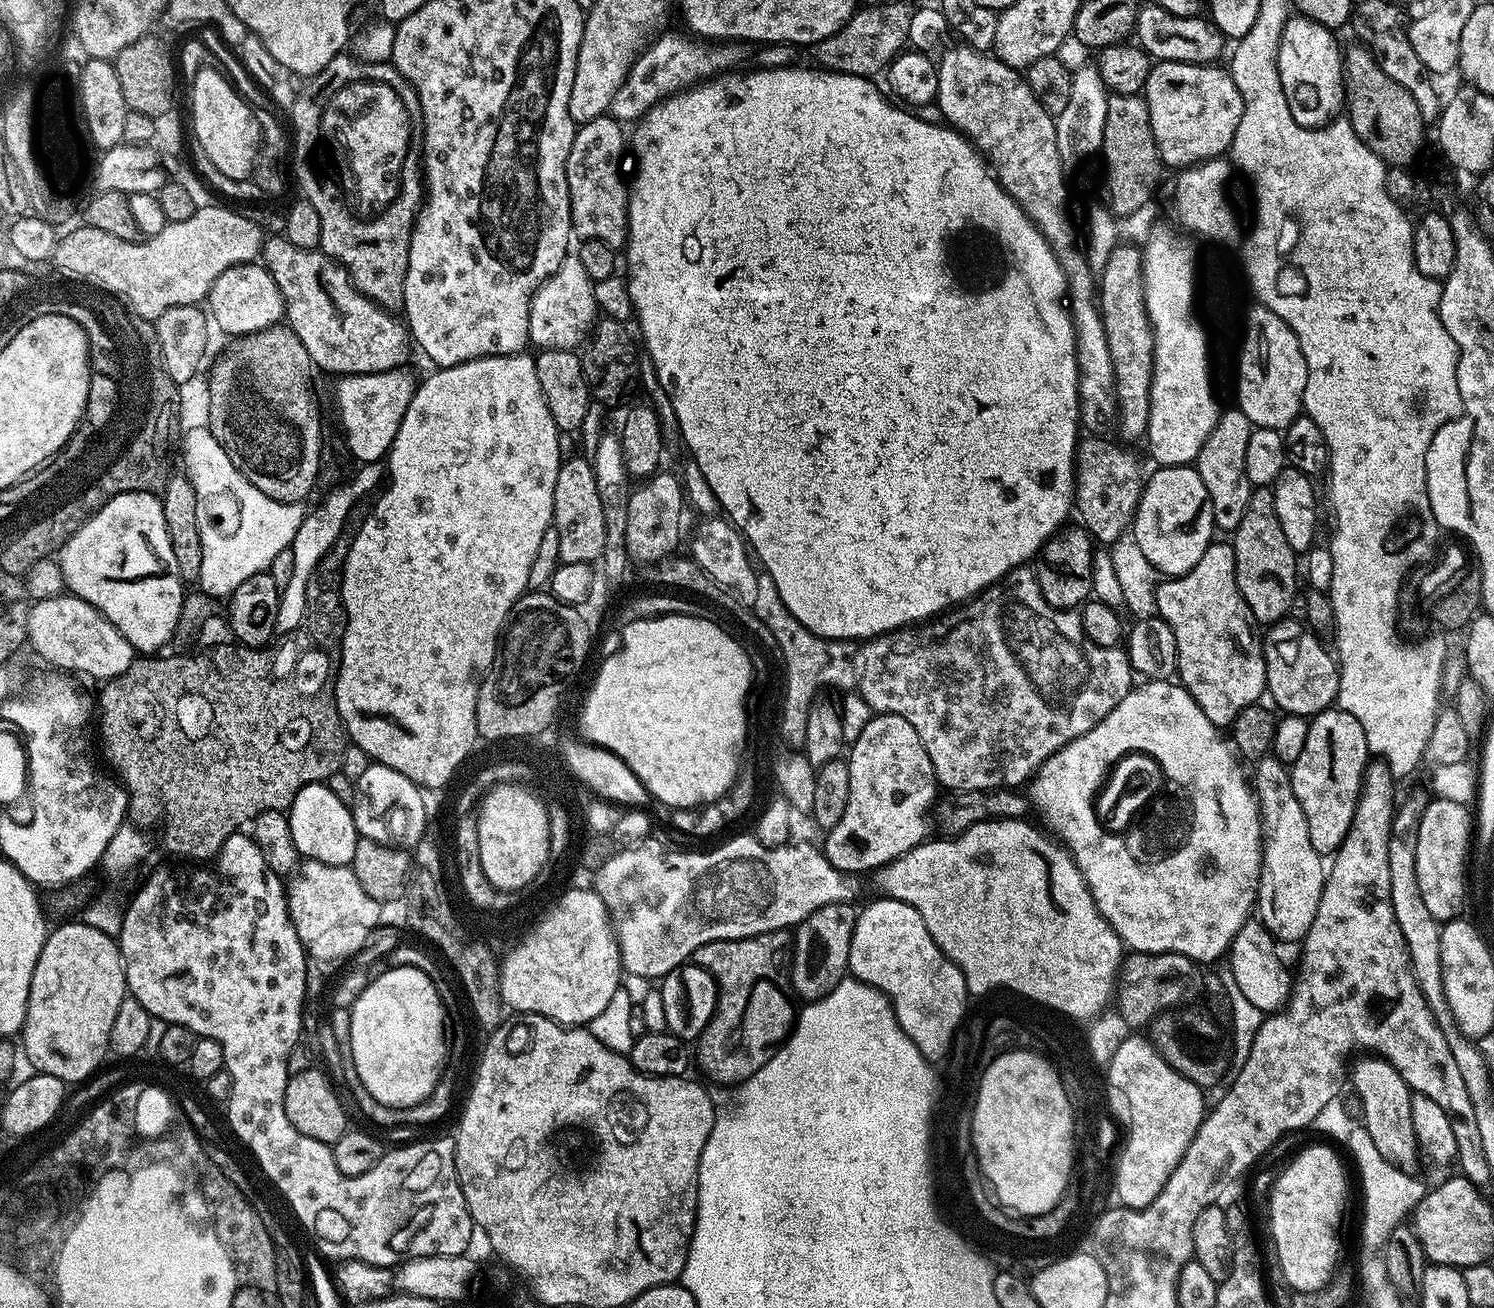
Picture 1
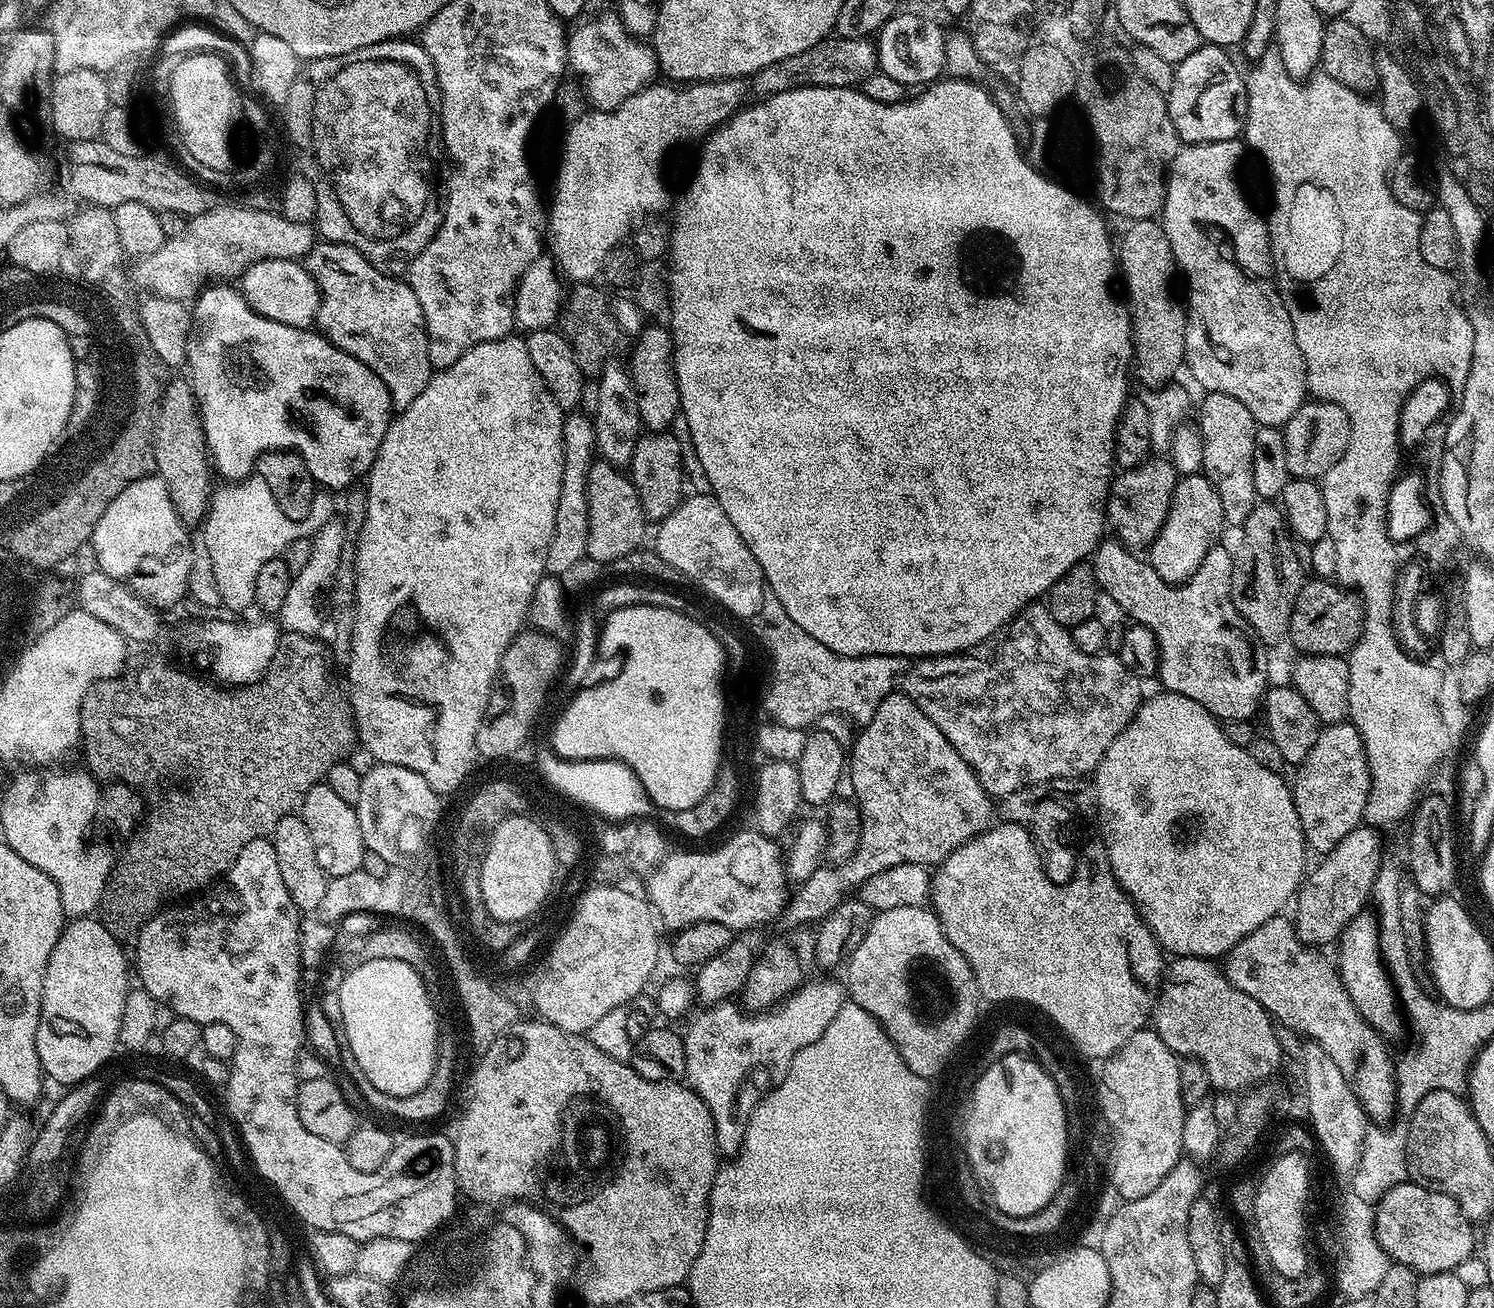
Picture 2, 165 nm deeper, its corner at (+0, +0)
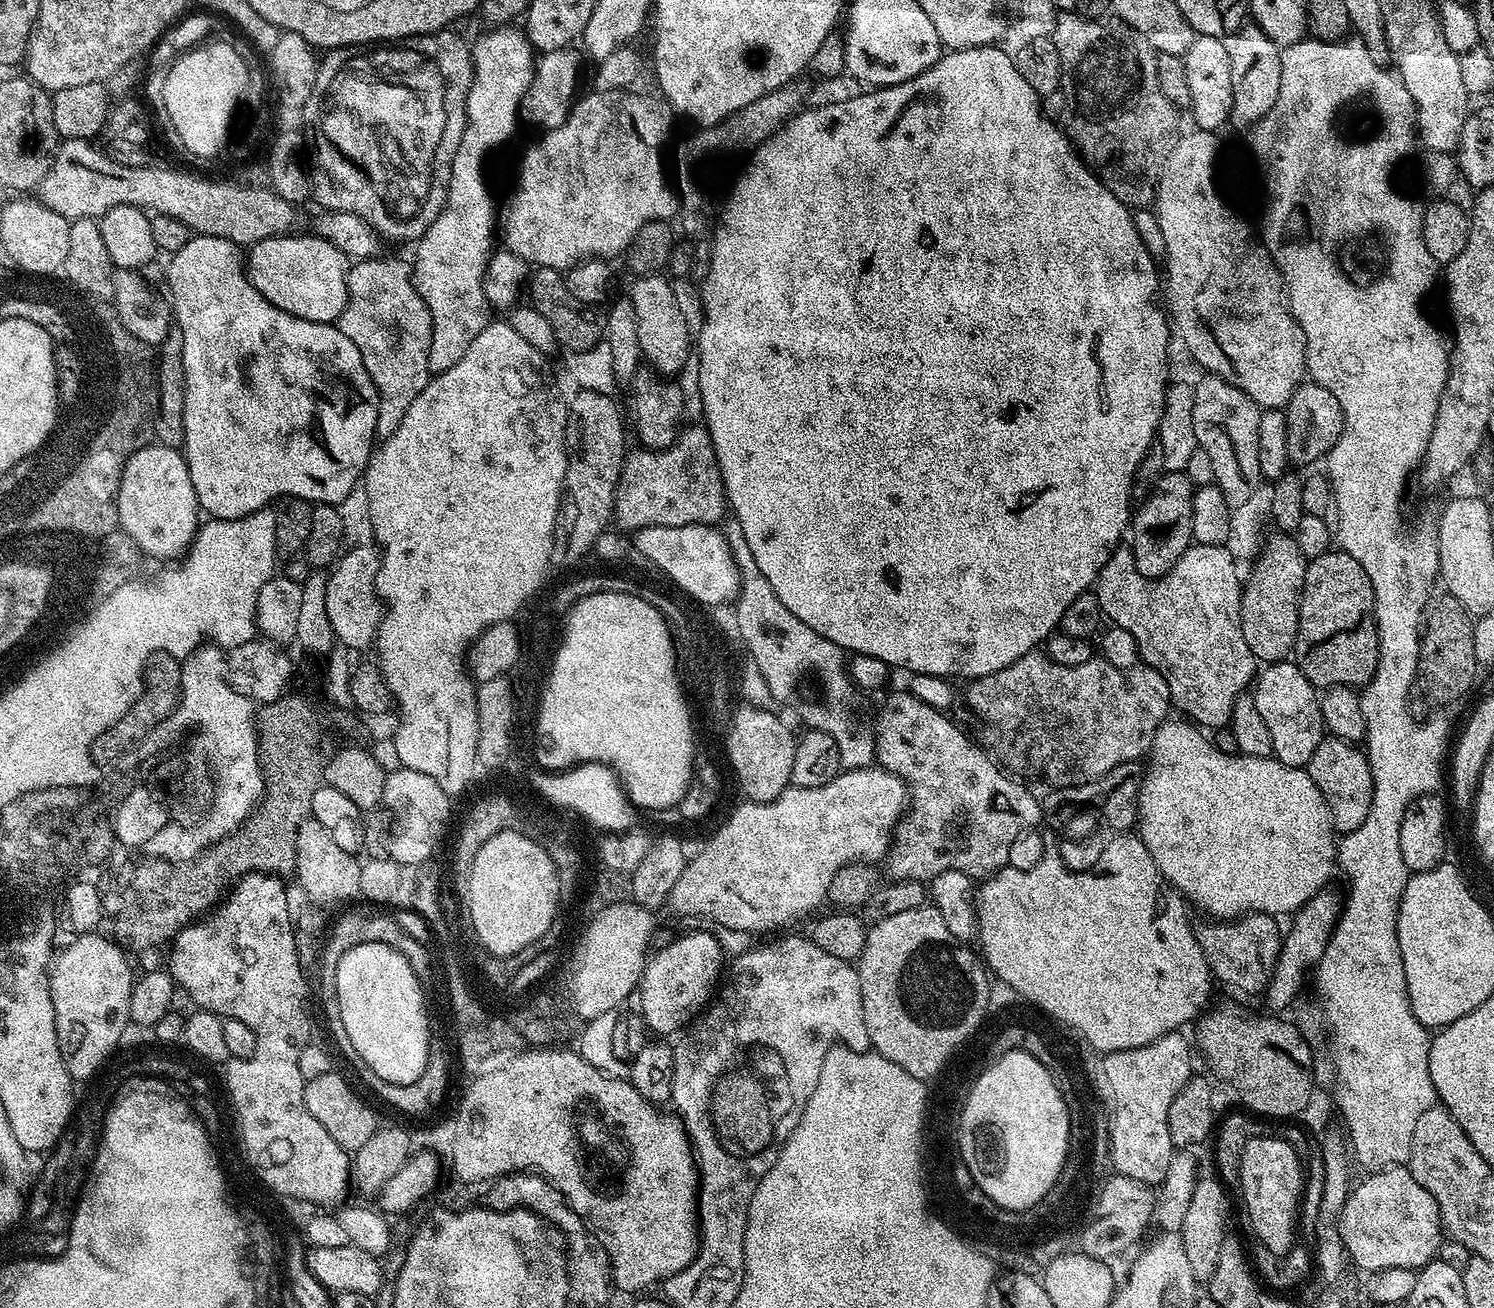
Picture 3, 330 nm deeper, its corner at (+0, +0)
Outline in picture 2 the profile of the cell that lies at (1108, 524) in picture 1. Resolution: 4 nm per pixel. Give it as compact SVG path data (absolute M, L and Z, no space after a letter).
M1149 458L1144 463L1121 471L1113 479L1106 509L1106 524L1115 539L1129 550L1147 549L1156 540L1166 522L1178 473L1168 458Z

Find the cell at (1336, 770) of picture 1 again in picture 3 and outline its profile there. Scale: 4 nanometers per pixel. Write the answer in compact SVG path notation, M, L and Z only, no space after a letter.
M1329 735L1320 743L1318 750L1314 750L1314 758L1310 758L1306 766L1310 778L1314 778L1318 790L1322 790L1322 798L1326 798L1326 806L1332 815L1332 827L1340 834L1358 830L1358 826L1366 822L1366 814L1370 814L1372 805L1372 771L1367 755L1356 748L1359 747L1355 743Z

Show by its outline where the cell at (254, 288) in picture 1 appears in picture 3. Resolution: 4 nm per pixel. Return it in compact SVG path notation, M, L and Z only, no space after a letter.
M317 234L271 236L251 245L246 252L248 280L278 310L306 322L336 324L348 304L349 257Z

